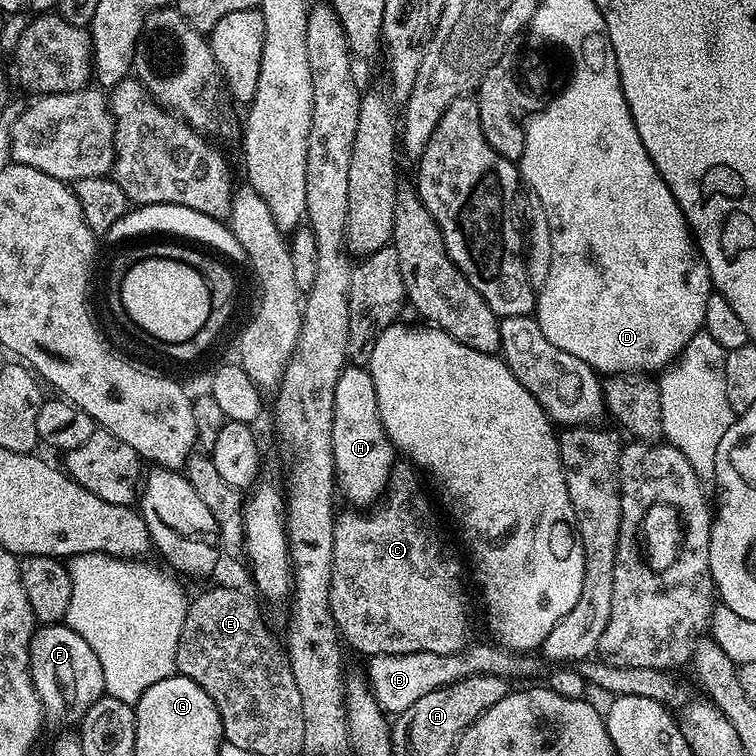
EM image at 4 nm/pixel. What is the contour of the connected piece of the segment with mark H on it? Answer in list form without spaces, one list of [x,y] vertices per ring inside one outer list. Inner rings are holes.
[[[346,366],[341,372],[338,378],[338,386],[334,386],[334,422],[332,423],[332,453],[334,454],[334,470],[336,471],[336,487],[344,496],[349,500],[349,505],[355,506],[357,509],[364,510],[369,506],[376,503],[384,494],[384,489],[388,486],[388,475],[392,472],[392,466],[394,463],[394,449],[391,444],[388,443],[388,436],[384,432],[382,426],[382,420],[378,414],[378,398],[374,394],[374,382],[372,381],[372,375],[368,372],[367,367],[364,366]]]

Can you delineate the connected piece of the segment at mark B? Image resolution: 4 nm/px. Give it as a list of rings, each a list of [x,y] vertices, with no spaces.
[[[474,642],[454,654],[419,651],[416,654],[371,656],[365,663],[367,666],[364,678],[368,681],[368,687],[374,693],[380,708],[389,715],[397,716],[402,710],[408,710],[418,702],[423,695],[464,678],[486,673],[494,677],[514,680],[514,678],[530,676],[535,672],[535,664],[528,660],[530,658],[525,653],[510,651],[492,642],[487,643]]]

